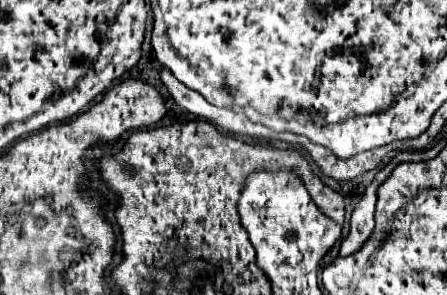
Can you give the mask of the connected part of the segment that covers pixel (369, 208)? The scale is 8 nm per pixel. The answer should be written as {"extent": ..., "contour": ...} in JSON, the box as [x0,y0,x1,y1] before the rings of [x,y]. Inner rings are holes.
{"extent":[340,150,418,256],"contour":[[[418,150],[412,152],[398,152],[370,182],[370,186],[366,188],[362,200],[354,206],[352,218],[350,218],[350,232],[348,236],[342,240],[340,244],[340,256],[348,256],[352,252],[356,252],[366,238],[370,238],[372,230],[374,230],[374,208],[376,208],[376,190],[382,184],[382,180],[400,164],[400,162],[412,162],[418,160]]]}

